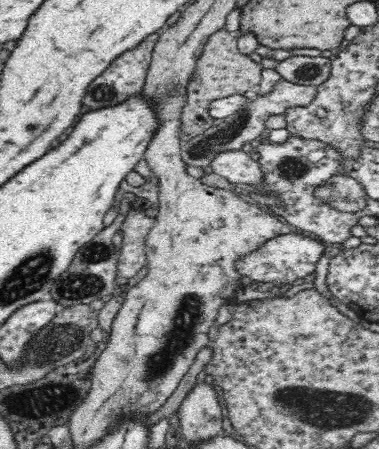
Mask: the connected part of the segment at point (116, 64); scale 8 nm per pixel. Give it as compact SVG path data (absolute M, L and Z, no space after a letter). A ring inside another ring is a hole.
M159 33L148 35L138 47L124 51L123 54L116 57L116 59L88 85L88 89L86 93L84 93L83 104L88 105L91 110L116 106L120 101L124 101L124 99L128 99L130 95L141 91L145 84L147 71L151 62L151 55L153 54L153 49L158 38Z

